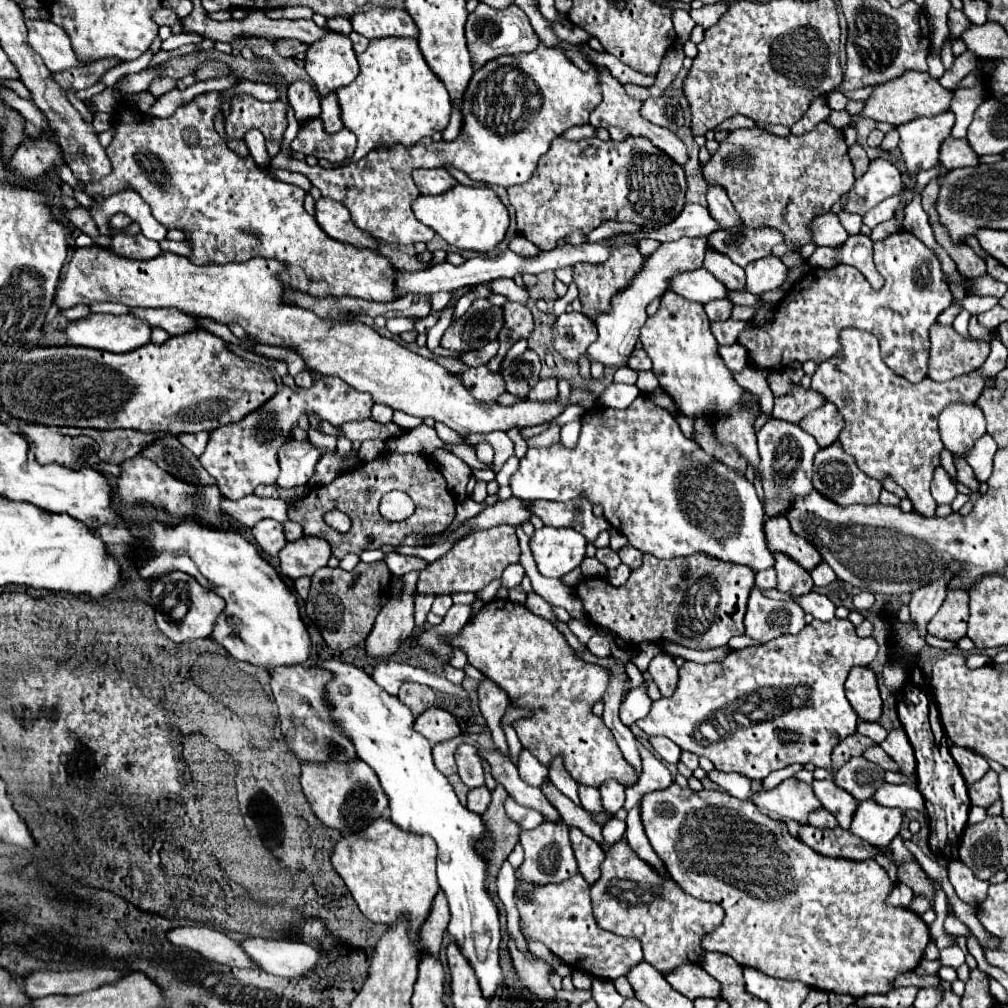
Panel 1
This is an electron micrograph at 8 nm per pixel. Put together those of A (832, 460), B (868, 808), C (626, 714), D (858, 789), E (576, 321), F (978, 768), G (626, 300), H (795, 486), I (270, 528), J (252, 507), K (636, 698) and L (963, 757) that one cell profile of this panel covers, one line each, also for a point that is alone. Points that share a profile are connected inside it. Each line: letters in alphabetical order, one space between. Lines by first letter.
A
B
C K
D
E
F L
G
H
I
J

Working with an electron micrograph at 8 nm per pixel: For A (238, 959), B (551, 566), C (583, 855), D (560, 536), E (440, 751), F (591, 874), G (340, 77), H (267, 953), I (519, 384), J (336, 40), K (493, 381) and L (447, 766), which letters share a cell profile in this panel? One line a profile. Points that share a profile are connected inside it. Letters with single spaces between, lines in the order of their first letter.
A
B D
C F
E L
G J
H
I
K

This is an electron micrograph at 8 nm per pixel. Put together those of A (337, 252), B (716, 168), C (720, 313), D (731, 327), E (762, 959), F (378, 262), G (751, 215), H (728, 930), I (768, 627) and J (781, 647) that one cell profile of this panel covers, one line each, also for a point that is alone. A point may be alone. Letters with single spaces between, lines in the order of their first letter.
A F
B G
C
D
E H
I
J

